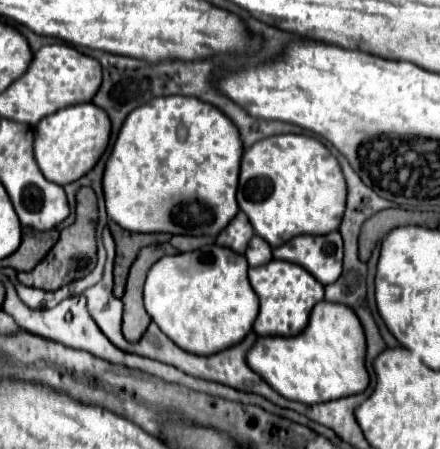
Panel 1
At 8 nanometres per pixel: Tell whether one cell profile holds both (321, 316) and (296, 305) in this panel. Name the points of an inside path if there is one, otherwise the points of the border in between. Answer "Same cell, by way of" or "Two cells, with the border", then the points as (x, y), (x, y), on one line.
Two cells, with the border (258, 337), (287, 337), (296, 336), (297, 334), (300, 334), (307, 327), (313, 308), (319, 302), (322, 302), (324, 299)

